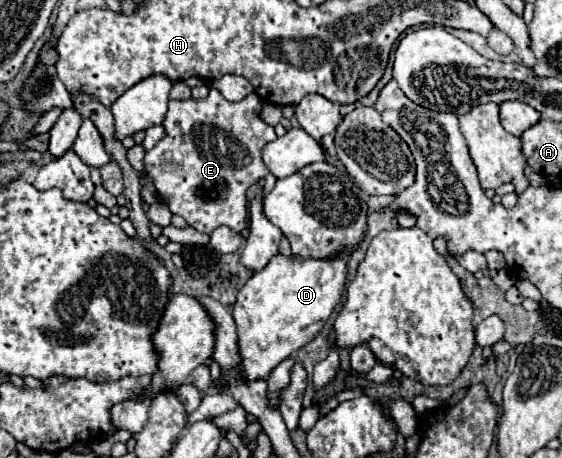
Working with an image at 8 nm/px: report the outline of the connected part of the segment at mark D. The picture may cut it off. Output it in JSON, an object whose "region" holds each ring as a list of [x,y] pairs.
{"region":[[[341,250],[339,254],[335,254],[335,258],[299,258],[299,256],[283,256],[279,252],[271,258],[271,262],[267,262],[263,270],[255,272],[247,280],[247,284],[239,290],[237,302],[233,306],[233,318],[239,334],[239,354],[243,360],[241,374],[245,380],[267,378],[267,374],[279,362],[283,362],[283,358],[289,358],[319,334],[319,330],[325,326],[335,306],[341,302],[347,278],[347,262],[349,262],[349,250]]]}

